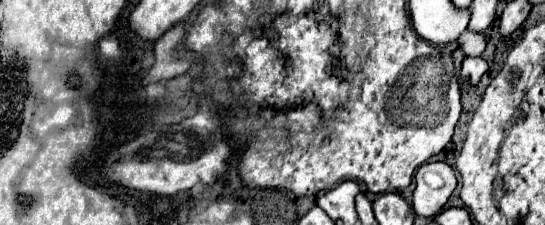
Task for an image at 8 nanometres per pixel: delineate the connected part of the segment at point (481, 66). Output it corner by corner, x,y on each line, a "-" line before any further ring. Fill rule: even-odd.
466,56
464,62
462,62
462,76
466,76
472,84
476,84
486,70
488,70
488,64
482,56
478,56
478,58
476,56
474,58

